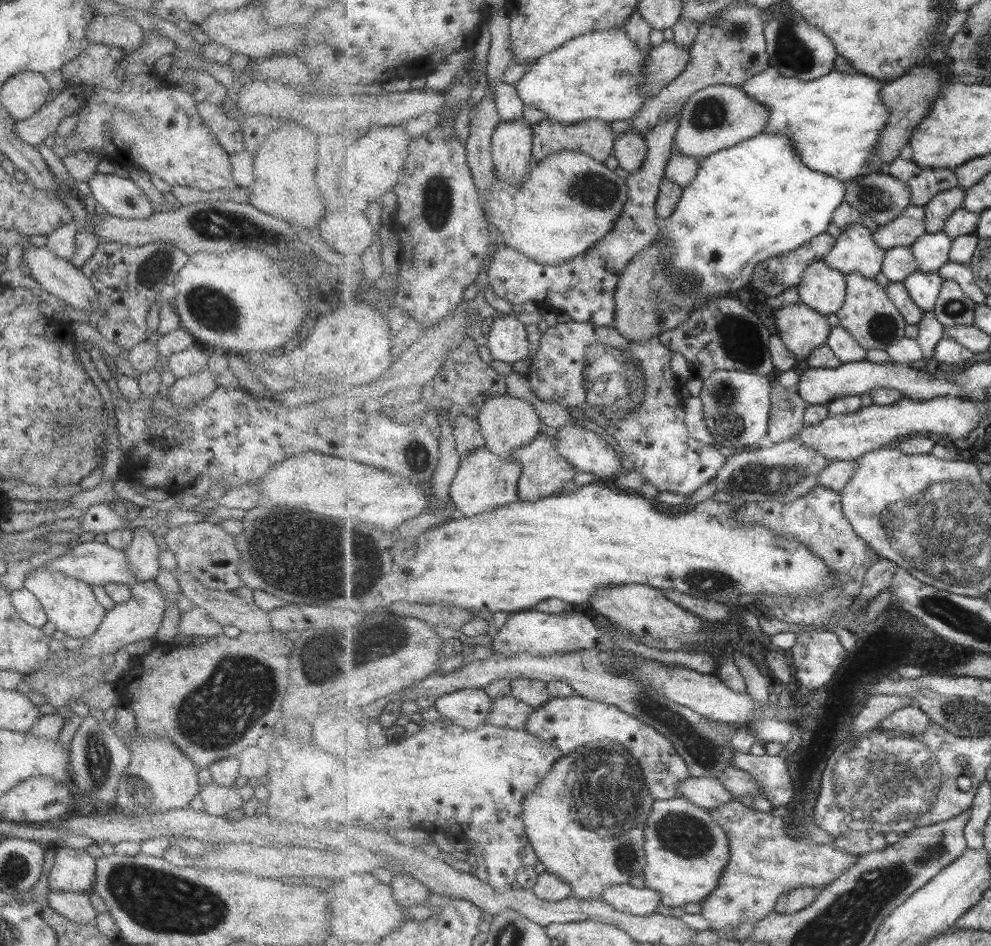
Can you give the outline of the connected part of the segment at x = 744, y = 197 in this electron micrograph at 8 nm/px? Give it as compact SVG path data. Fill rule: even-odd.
M763 133L751 137L749 140L736 144L733 148L723 149L702 159L700 165L701 168L697 178L684 190L682 200L679 201L675 214L662 221L663 232L659 234L658 240L655 242L663 243L666 248L664 267L672 272L672 281L676 285L681 285L681 282L684 281L685 286L682 287L682 291L691 296L695 295L700 304L711 298L727 297L731 292L741 290L745 284L752 282L754 268L759 263L766 261L768 258L771 259L774 256L797 250L797 248L803 246L803 243L809 243L811 239L827 232L831 222L834 222L835 211L846 201L846 183L837 180L834 176L825 174L823 171L809 168L800 157L795 143L785 133Z

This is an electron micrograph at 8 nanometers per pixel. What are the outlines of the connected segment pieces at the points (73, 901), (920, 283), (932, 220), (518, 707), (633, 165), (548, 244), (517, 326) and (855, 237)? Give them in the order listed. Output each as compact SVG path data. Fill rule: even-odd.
M48 888L46 899L48 907L66 919L95 926L95 916L98 912L91 907L87 892L52 891Z
M919 270L904 280L911 298L926 312L936 310L936 302L944 282L938 272L926 273Z
M951 188L940 193L929 204L926 204L927 232L935 234L944 230L947 220L965 202L967 192L961 188Z
M501 695L492 699L492 709L487 717L487 724L501 728L526 730L529 717L535 708L515 695Z
M629 132L617 136L613 154L618 158L620 167L630 173L639 172L645 164L649 147L639 134Z
M570 150L534 161L527 182L519 187L503 182L495 166L494 181L493 190L482 200L490 224L498 228L508 246L551 266L583 256L608 235L630 195L626 179L617 176L606 163ZM567 184L577 184L577 192L567 194Z
M513 313L496 318L490 329L487 345L494 360L513 365L529 356L531 343L525 324L517 320Z
M856 224L842 232L823 261L847 275L860 272L873 279L875 274L882 272L886 251L874 239L874 231L868 226Z

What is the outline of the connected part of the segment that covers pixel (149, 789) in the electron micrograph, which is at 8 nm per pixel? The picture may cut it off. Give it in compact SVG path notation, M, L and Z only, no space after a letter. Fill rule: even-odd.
M135 727L128 732L126 739L130 750L130 761L119 775L116 784L115 806L119 810L133 810L139 813L161 813L171 810L183 810L189 801L196 798L200 789L198 770L166 736L144 737Z

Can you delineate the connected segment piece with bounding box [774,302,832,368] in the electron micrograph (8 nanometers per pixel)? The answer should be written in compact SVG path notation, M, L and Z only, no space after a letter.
M801 302L774 310L774 322L787 348L798 358L800 368L816 348L830 340L832 326L827 315Z

